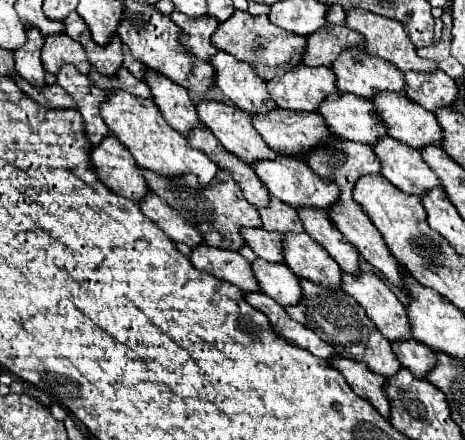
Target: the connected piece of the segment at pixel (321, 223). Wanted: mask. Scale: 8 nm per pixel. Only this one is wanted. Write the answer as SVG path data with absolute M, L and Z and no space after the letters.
M306 207L306 211L298 211L298 215L304 223L304 231L330 253L330 257L340 265L342 271L346 271L350 275L360 273L360 269L358 269L360 253L336 229L336 225L332 223L332 219L326 211L314 211L312 207Z

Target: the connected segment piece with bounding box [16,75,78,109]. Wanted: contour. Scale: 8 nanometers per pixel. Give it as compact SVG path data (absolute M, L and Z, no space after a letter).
M20 75L16 79L16 83L20 85L20 89L30 95L30 99L38 101L40 105L48 107L48 109L62 109L62 107L74 107L78 109L78 105L74 103L74 99L60 87L60 85L52 85L52 87L44 87L44 89L36 89L30 83L26 83Z

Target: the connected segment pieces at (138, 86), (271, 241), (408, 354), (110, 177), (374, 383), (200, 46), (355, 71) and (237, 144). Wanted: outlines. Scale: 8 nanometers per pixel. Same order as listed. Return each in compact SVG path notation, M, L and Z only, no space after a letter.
M124 67L118 71L118 75L114 77L104 77L104 75L98 75L96 69L92 69L90 73L90 79L94 79L94 83L100 85L100 89L104 91L128 91L128 93L134 93L134 95L140 95L140 97L150 97L152 99L152 93L150 93L150 87L136 79L130 71L126 71Z
M242 229L242 237L246 239L246 245L260 257L270 263L284 263L282 253L282 239L284 235L278 235L274 231L266 229Z
M410 339L406 343L392 343L394 353L404 369L412 371L418 379L424 379L430 367L436 365L436 353L430 347L422 347L422 343Z
M108 135L98 147L94 147L90 159L96 175L100 175L102 183L106 183L114 193L136 203L150 193L134 157L114 135Z
M344 357L330 359L330 365L334 365L344 375L346 383L352 387L352 391L356 395L360 395L362 399L372 403L374 409L378 409L378 413L382 413L382 417L390 419L390 401L384 391L386 377L372 373L364 363L350 361Z
M174 11L170 15L170 19L182 29L182 35L180 35L182 47L186 47L188 53L192 53L194 57L198 57L202 61L212 61L212 57L216 55L216 49L214 49L210 37L216 31L218 21L212 17L206 17L206 19L198 19L198 23L194 23L192 19L186 19L186 15L182 15L180 11Z
M342 51L332 65L338 89L364 99L374 99L382 91L396 91L406 95L404 73L380 57L358 51Z
M202 101L196 109L198 109L200 121L218 137L218 141L226 147L226 151L234 153L246 165L254 165L264 159L276 159L278 153L266 145L266 141L260 137L260 133L252 125L252 115L246 115L246 111L238 111L238 107L224 105L218 101Z

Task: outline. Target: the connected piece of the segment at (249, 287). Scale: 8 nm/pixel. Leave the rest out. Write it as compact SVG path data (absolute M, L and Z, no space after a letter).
M202 243L190 253L190 261L196 269L228 281L246 293L260 291L260 285L252 273L252 263L246 261L238 251L216 249Z

